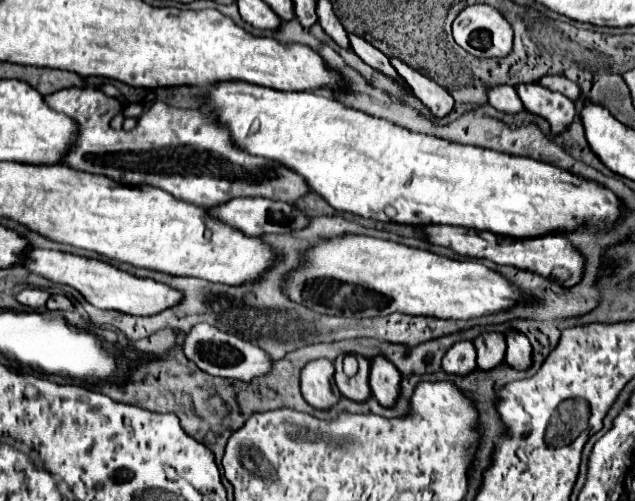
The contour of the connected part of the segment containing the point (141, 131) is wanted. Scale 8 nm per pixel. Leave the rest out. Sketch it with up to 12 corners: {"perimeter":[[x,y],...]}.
{"perimeter":[[96,88],[44,96],[78,126],[74,170],[212,208],[308,192],[200,110],[156,102],[134,130]]}

